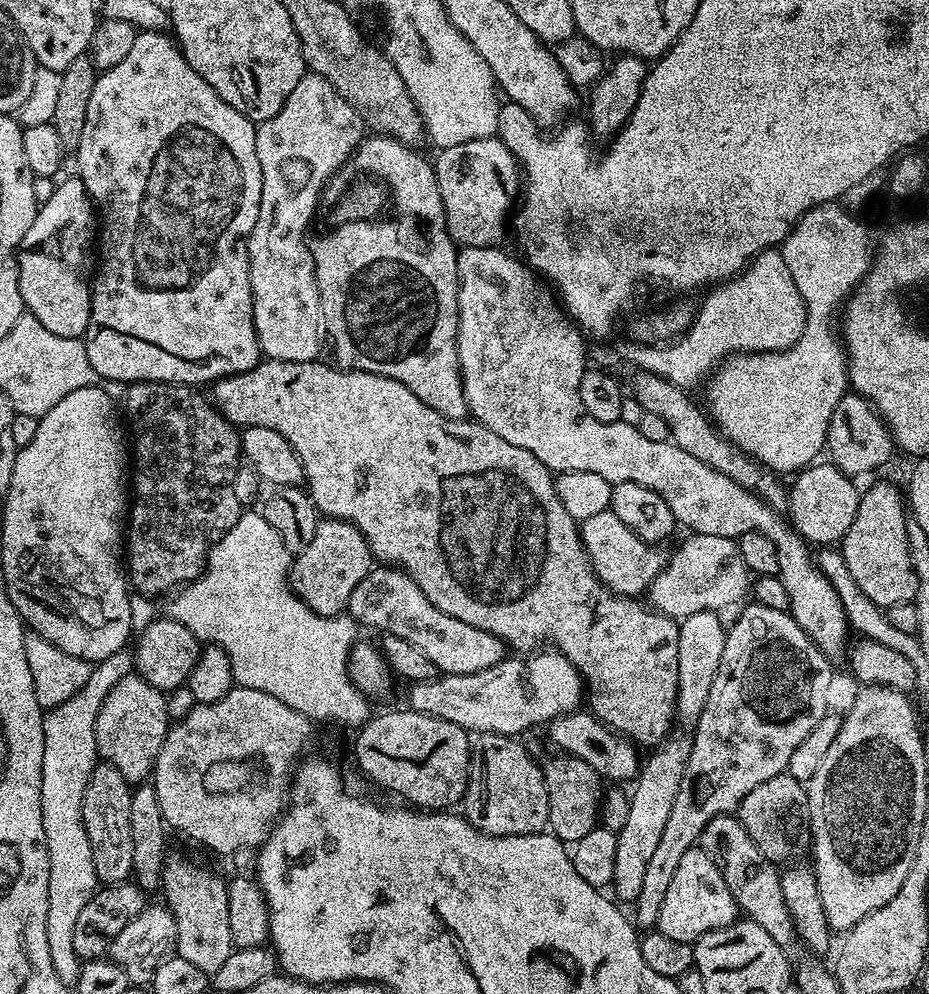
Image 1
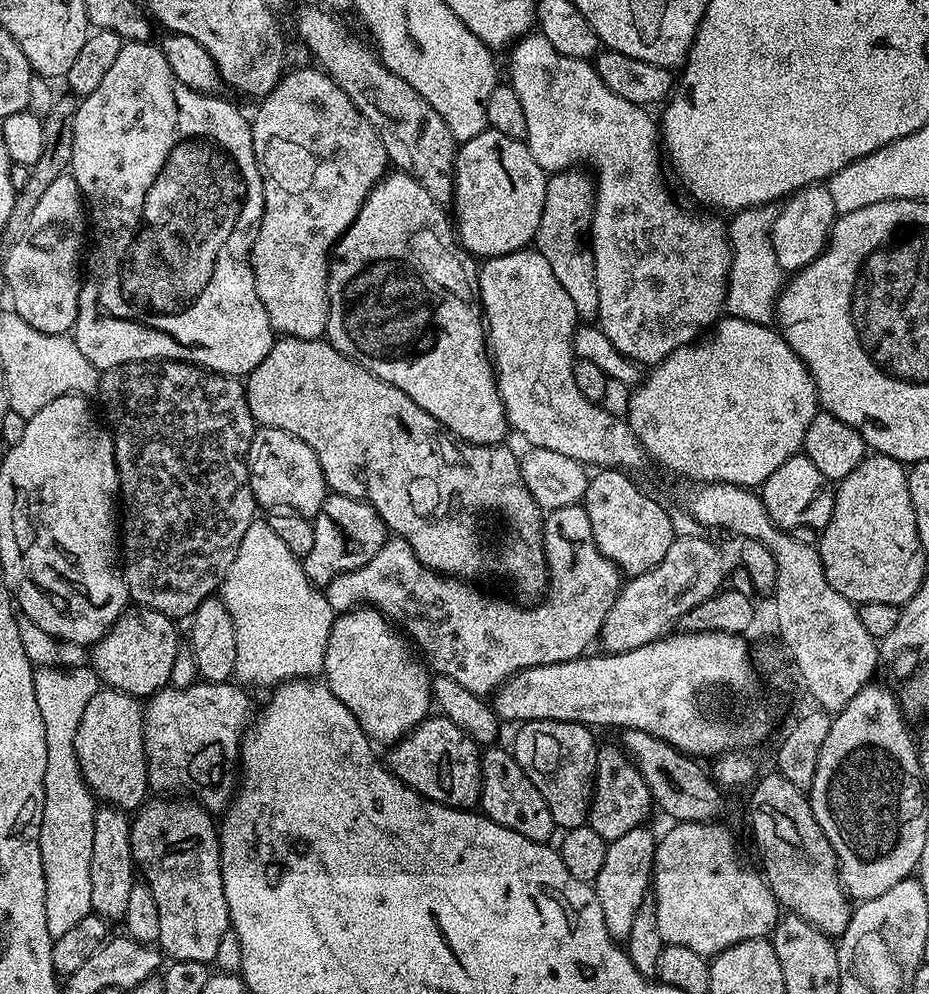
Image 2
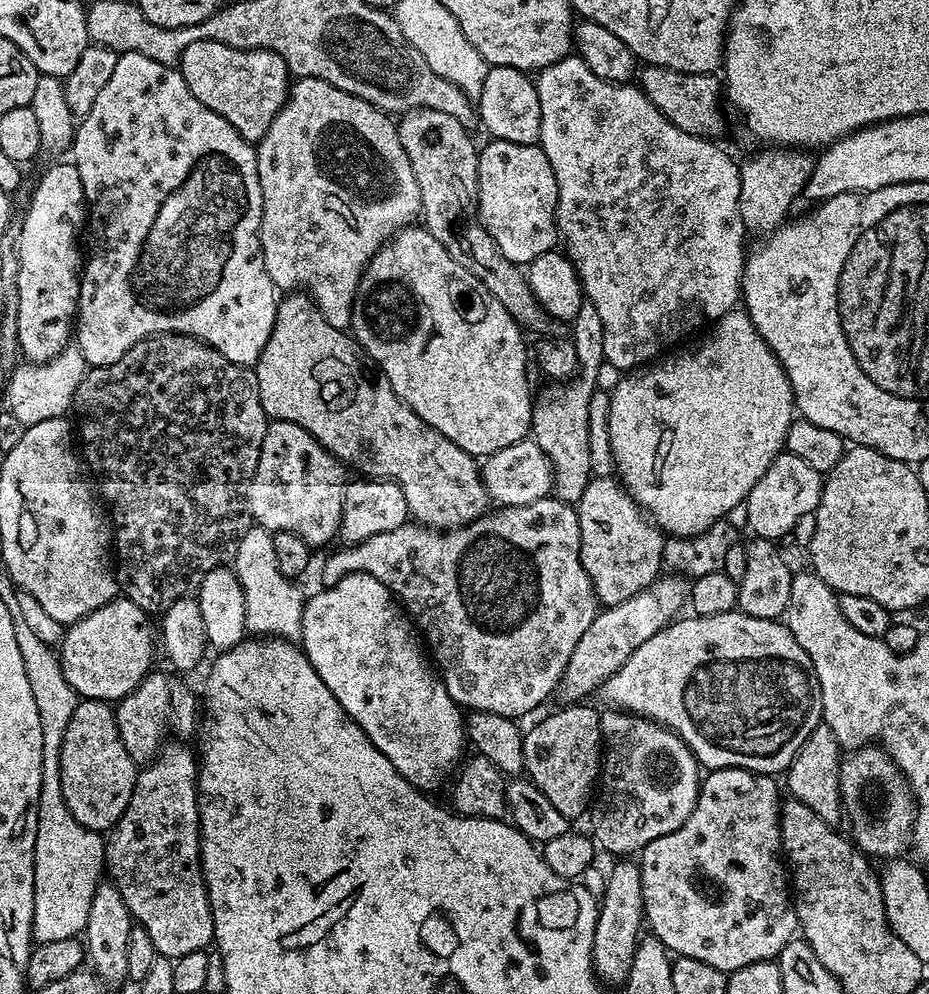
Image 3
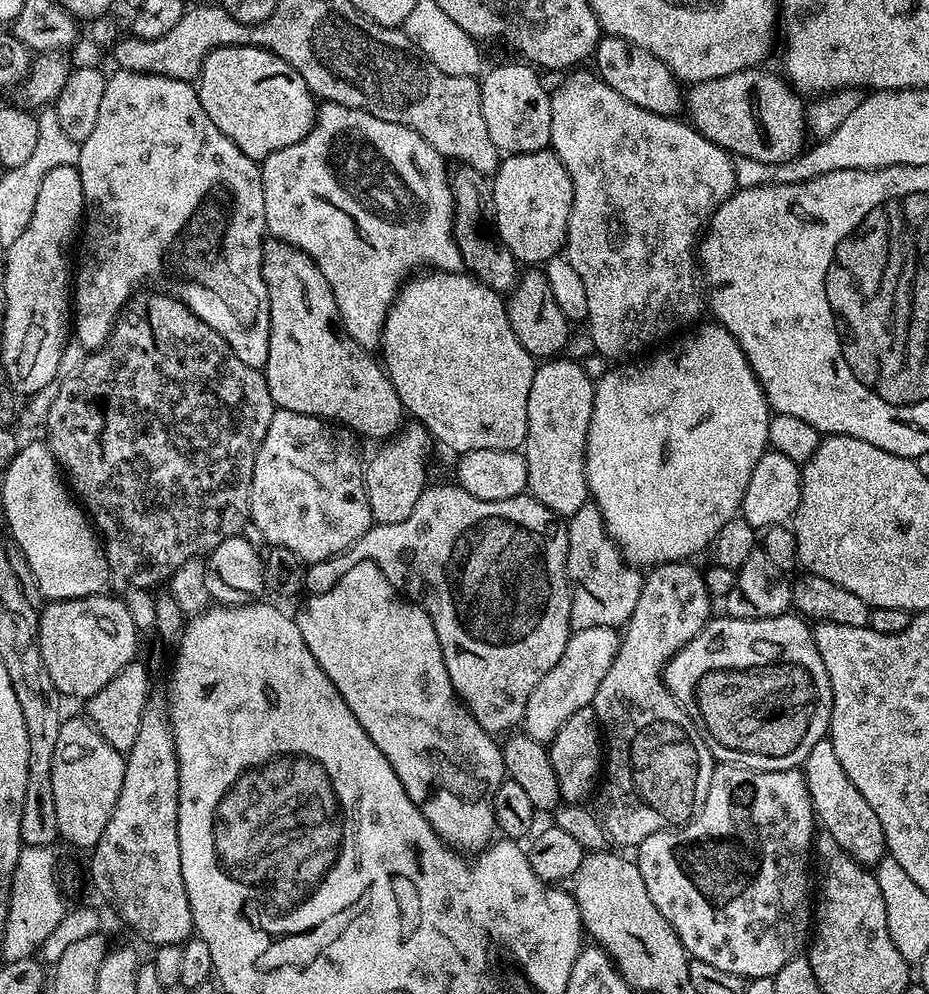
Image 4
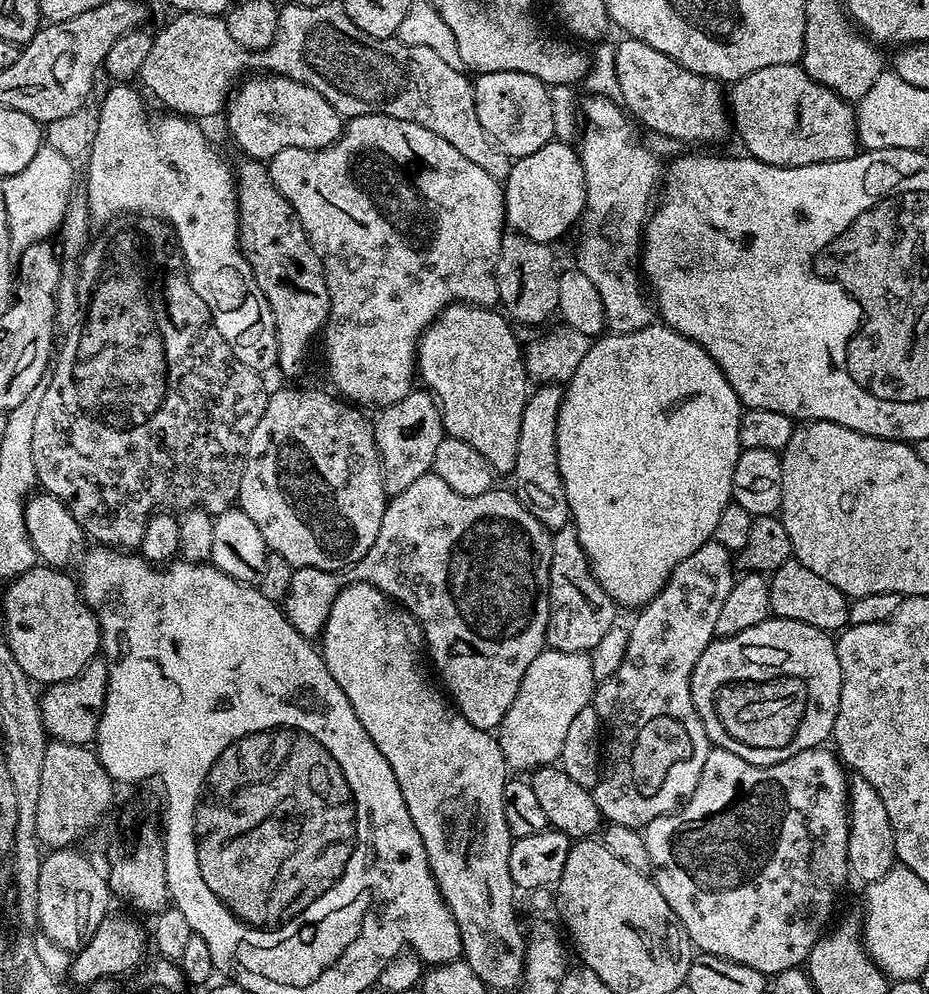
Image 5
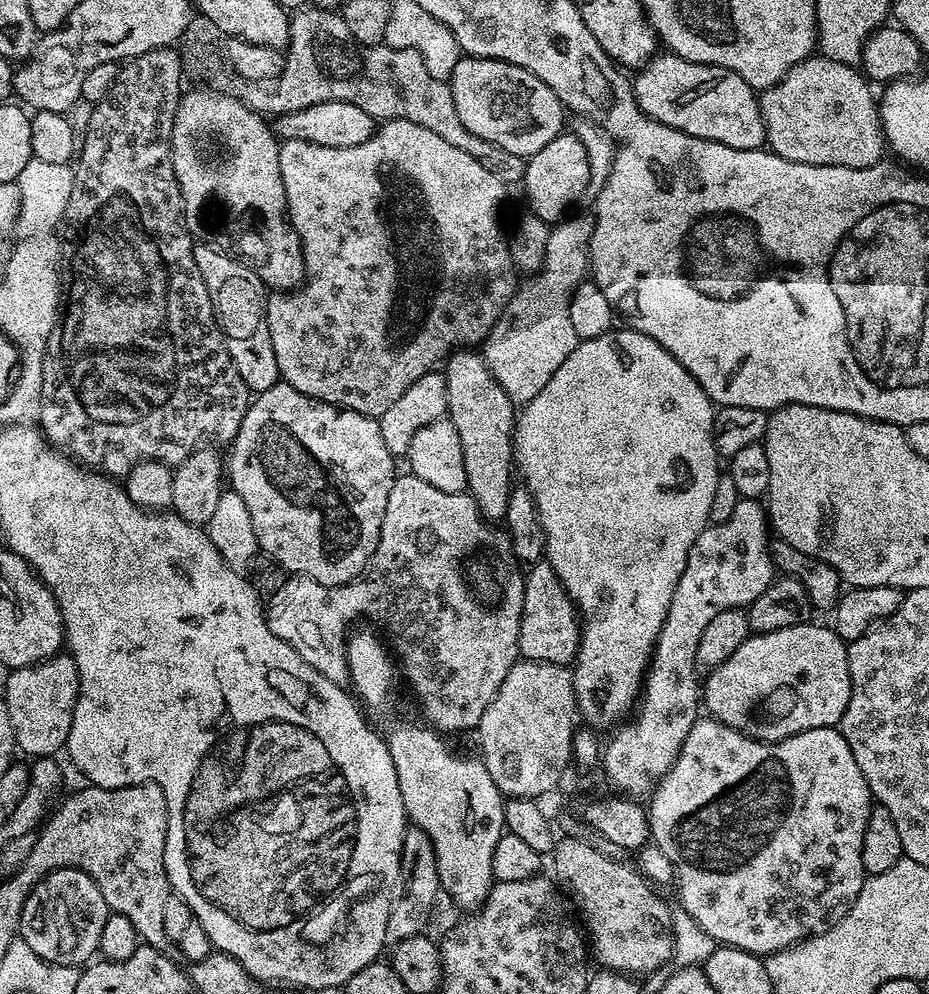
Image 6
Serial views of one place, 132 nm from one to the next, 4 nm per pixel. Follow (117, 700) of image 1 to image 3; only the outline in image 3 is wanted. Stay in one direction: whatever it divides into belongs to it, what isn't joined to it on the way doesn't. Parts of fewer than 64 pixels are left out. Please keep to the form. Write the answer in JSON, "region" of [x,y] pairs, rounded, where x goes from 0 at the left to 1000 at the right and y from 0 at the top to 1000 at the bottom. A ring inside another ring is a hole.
{"region":[[[87,703],[80,714],[80,722],[75,722],[75,730],[71,730],[71,742],[67,742],[65,756],[65,778],[67,779],[67,801],[71,803],[71,811],[75,811],[75,819],[93,835],[115,838],[131,823],[136,811],[140,811],[140,799],[144,799],[149,770],[140,763],[131,742],[127,738],[125,713],[114,704]]]}

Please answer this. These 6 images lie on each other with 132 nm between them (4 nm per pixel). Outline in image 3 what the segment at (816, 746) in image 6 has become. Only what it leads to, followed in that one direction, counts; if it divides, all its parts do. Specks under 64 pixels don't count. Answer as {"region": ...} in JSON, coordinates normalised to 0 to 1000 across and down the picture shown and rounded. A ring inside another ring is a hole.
{"region":[[[769,773],[753,786],[753,798],[749,804],[743,823],[730,835],[717,839],[713,843],[704,843],[693,852],[688,862],[689,882],[691,883],[691,903],[693,904],[693,926],[700,933],[701,941],[707,942],[719,953],[720,959],[738,964],[751,964],[751,968],[760,968],[760,972],[769,972],[781,980],[793,978],[799,972],[807,972],[821,966],[834,967],[841,956],[850,947],[858,945],[859,931],[854,902],[850,900],[850,885],[846,880],[846,869],[841,861],[840,852],[840,810],[842,800],[835,794],[830,780],[817,777],[805,777],[801,773]]]}

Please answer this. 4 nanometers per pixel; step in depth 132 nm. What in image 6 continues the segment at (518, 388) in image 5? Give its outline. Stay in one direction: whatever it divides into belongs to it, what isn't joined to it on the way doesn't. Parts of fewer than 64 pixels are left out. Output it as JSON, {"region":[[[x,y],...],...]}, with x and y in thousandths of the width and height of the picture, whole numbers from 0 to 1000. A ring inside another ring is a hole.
{"region":[[[492,352],[481,359],[476,373],[482,397],[481,422],[489,425],[497,441],[497,465],[502,465],[502,492],[510,501],[518,519],[526,525],[541,524],[553,490],[551,432],[555,429],[557,407],[536,388],[532,376],[512,352]],[[482,366],[482,367],[481,367]]]}

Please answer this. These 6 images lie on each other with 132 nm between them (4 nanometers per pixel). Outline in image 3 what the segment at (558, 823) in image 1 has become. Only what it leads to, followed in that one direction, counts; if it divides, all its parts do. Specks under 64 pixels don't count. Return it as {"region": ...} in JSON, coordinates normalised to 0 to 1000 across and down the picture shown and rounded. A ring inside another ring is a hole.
{"region":[[[616,706],[610,710],[603,710],[600,716],[591,718],[587,724],[581,724],[573,733],[564,736],[564,777],[567,784],[572,785],[575,791],[579,791],[579,795],[583,795],[583,799],[588,799],[588,803],[592,803],[592,811],[596,811],[596,815],[601,815],[601,819],[605,819],[612,827],[620,827],[624,820],[634,816],[635,810],[639,805],[639,794],[643,792],[646,775],[648,772],[648,741],[646,739],[646,716],[637,713],[633,706]]]}

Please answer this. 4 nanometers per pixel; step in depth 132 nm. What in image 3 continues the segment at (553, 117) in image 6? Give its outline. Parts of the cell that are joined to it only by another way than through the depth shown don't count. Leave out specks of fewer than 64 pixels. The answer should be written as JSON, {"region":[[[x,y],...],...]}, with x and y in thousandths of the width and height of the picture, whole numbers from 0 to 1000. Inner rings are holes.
{"region":[[[549,66],[526,67],[523,82],[519,87],[519,95],[515,99],[515,121],[521,124],[521,129],[526,138],[545,143],[559,145],[576,145],[581,139],[581,120],[583,111],[579,107],[579,93],[574,77],[566,72],[559,72]]]}

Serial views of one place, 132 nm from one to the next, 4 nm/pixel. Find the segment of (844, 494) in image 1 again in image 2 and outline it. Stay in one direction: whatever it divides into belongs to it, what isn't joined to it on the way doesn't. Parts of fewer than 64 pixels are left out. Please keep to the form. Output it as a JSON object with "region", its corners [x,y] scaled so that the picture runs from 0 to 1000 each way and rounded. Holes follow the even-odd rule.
{"region":[[[858,457],[846,465],[842,465],[842,469],[837,469],[837,473],[833,473],[833,477],[829,477],[829,481],[825,481],[816,498],[821,503],[831,524],[845,533],[858,533],[857,531],[886,533],[893,525],[893,517],[898,513],[900,504],[900,492],[897,484],[891,483],[889,477],[885,477],[885,473],[881,473],[881,469],[876,469],[876,465],[872,465],[872,461],[864,457]]]}

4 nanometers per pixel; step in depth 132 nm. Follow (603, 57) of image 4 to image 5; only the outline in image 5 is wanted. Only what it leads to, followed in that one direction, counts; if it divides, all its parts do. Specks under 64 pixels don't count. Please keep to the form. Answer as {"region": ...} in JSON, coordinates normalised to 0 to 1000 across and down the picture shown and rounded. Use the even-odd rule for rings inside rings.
{"region":[[[679,38],[663,44],[662,69],[671,108],[696,132],[720,136],[737,146],[771,145],[786,137],[786,105],[776,81],[738,70],[726,58]]]}

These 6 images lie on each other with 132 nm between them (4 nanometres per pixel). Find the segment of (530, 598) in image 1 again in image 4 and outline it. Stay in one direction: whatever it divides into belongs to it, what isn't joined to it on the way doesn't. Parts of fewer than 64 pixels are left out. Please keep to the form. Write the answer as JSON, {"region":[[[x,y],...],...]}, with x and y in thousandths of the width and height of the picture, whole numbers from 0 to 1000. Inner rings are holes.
{"region":[[[306,241],[284,242],[284,263],[280,273],[286,284],[291,304],[291,352],[282,371],[291,400],[298,411],[307,410],[316,416],[343,419],[358,428],[378,433],[384,440],[397,439],[404,445],[413,445],[426,438],[433,430],[431,401],[413,373],[410,363],[399,353],[375,339],[368,332],[364,304],[355,292],[355,284],[328,254]]]}

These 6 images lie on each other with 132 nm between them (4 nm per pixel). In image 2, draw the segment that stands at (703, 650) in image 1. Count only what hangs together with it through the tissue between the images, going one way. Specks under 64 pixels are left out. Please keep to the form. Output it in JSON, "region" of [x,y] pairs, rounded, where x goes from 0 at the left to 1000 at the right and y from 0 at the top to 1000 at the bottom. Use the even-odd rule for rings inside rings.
{"region":[[[690,831],[670,839],[670,843],[658,846],[652,855],[652,863],[639,886],[639,892],[644,911],[648,911],[652,936],[657,936],[660,946],[664,948],[675,947],[687,911],[691,911],[691,903],[699,900],[707,848],[707,838],[702,838],[698,831]]]}

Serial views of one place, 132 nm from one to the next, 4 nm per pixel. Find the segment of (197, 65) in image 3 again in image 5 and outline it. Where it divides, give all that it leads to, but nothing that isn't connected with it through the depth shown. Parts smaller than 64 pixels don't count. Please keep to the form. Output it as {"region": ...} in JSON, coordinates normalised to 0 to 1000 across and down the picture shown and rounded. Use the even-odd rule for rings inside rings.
{"region":[[[271,74],[266,77],[251,92],[244,106],[243,118],[245,117],[245,133],[254,140],[255,145],[265,153],[270,160],[281,163],[292,161],[295,155],[299,155],[306,149],[350,149],[365,139],[370,132],[371,122],[365,113],[342,95],[334,87],[323,85],[310,76],[296,74]]]}

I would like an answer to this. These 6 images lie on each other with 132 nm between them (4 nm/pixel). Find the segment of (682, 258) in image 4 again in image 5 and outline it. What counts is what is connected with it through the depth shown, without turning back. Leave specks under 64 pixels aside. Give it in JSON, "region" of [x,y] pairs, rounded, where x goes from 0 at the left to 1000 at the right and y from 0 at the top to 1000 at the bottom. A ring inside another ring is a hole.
{"region":[[[637,95],[630,105],[628,102],[626,132],[622,137],[622,152],[631,183],[631,203],[629,214],[622,222],[624,242],[620,245],[618,266],[626,276],[631,276],[631,280],[635,280],[635,284],[639,284],[640,290],[644,291],[650,309],[650,325],[659,334],[691,332],[704,322],[704,310],[695,297],[695,286],[687,267],[693,227],[703,212],[704,198],[713,185],[713,161],[696,150],[690,134],[685,134],[684,128],[686,129],[686,126],[678,120],[677,114],[662,100],[653,96]]]}

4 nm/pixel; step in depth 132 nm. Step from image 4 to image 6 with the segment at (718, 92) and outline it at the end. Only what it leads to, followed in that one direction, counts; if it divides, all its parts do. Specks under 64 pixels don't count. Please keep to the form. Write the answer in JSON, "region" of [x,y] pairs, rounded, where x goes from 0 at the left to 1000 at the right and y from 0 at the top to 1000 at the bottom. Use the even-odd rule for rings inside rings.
{"region":[[[875,54],[873,56],[868,57],[863,62],[859,62],[845,74],[844,79],[840,80],[833,87],[829,87],[828,89],[821,90],[817,94],[816,100],[818,103],[818,115],[820,117],[820,123],[822,124],[822,130],[825,131],[825,145],[830,152],[834,153],[835,156],[841,157],[842,159],[846,159],[850,163],[863,163],[864,165],[875,165],[876,167],[906,167],[907,169],[934,169],[939,165],[948,164],[949,158],[947,157],[950,153],[954,153],[954,142],[952,140],[952,128],[947,126],[947,111],[945,108],[945,97],[944,94],[941,92],[939,94],[940,86],[935,84],[932,79],[929,71],[925,67],[918,66],[916,64],[907,64],[906,62],[902,62],[898,58],[893,58],[892,56],[886,54]]]}

